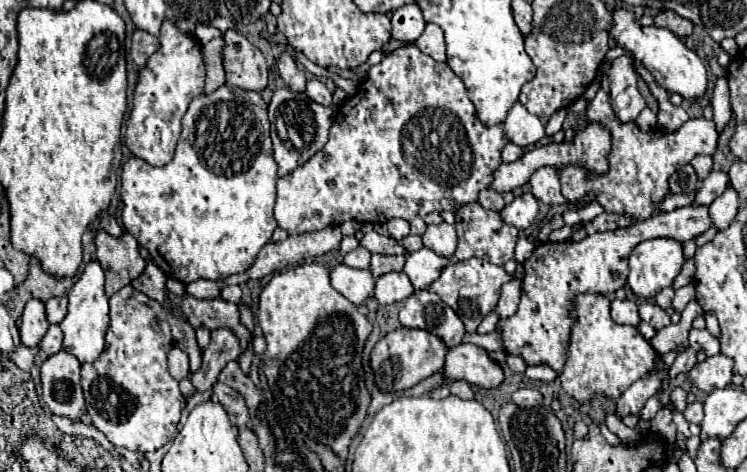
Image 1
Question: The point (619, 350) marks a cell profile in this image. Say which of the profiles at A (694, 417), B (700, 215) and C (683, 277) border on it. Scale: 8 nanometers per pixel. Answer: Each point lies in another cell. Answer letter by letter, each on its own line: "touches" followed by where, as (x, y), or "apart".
A: apart
B: touches (576, 322)
C: apart

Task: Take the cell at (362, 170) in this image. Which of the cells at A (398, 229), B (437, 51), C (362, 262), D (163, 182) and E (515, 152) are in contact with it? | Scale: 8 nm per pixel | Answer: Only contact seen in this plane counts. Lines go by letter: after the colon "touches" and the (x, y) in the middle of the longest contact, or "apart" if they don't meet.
A: touches (404, 219)
B: touches (428, 54)
C: apart
D: touches (274, 204)
E: touches (501, 151)

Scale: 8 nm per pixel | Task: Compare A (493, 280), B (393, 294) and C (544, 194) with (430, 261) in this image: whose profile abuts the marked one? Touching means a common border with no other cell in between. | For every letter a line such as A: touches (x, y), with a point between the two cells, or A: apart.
A: touches (439, 275)
B: touches (409, 280)
C: apart

